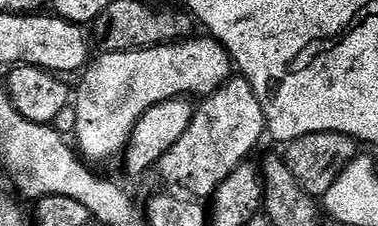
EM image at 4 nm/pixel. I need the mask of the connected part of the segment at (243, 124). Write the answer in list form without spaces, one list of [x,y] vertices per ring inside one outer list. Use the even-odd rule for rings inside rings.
[[[232,75],[217,91],[202,97],[193,122],[189,122],[189,130],[181,134],[177,146],[173,146],[169,154],[159,159],[157,172],[171,184],[183,184],[182,191],[192,197],[210,198],[221,182],[250,157],[247,155],[258,146],[266,132],[267,119],[253,86],[246,76]]]

